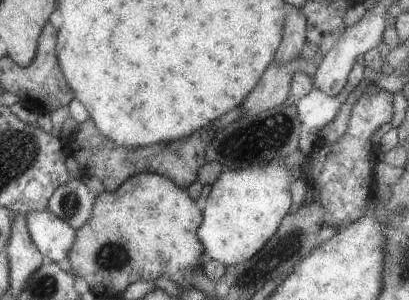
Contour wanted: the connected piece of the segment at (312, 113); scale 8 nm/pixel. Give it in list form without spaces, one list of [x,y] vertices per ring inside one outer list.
[[[360,63],[353,65],[348,82],[337,96],[329,96],[317,88],[313,88],[307,95],[304,95],[295,106],[297,118],[302,127],[319,127],[321,130],[331,121],[339,106],[349,97],[354,86],[363,79],[364,68]]]

